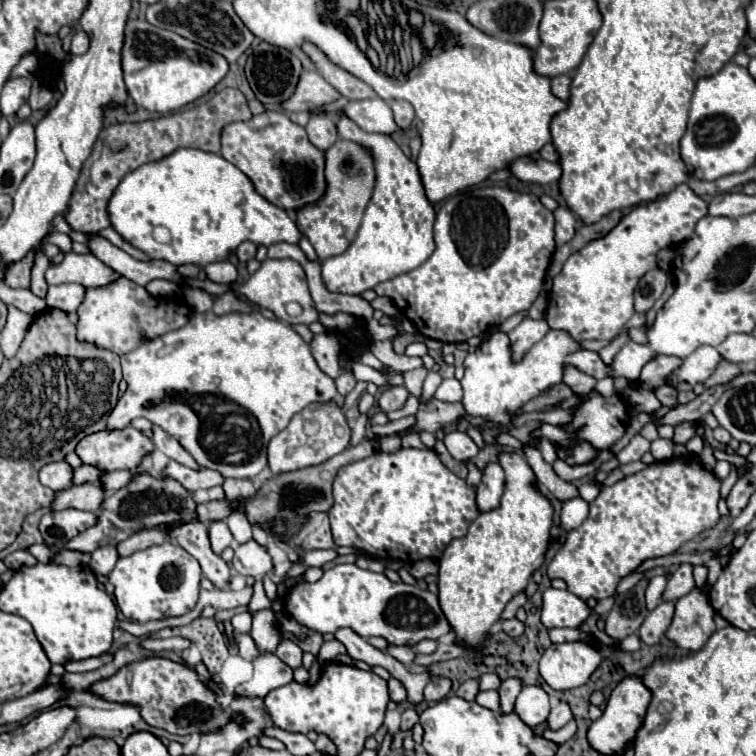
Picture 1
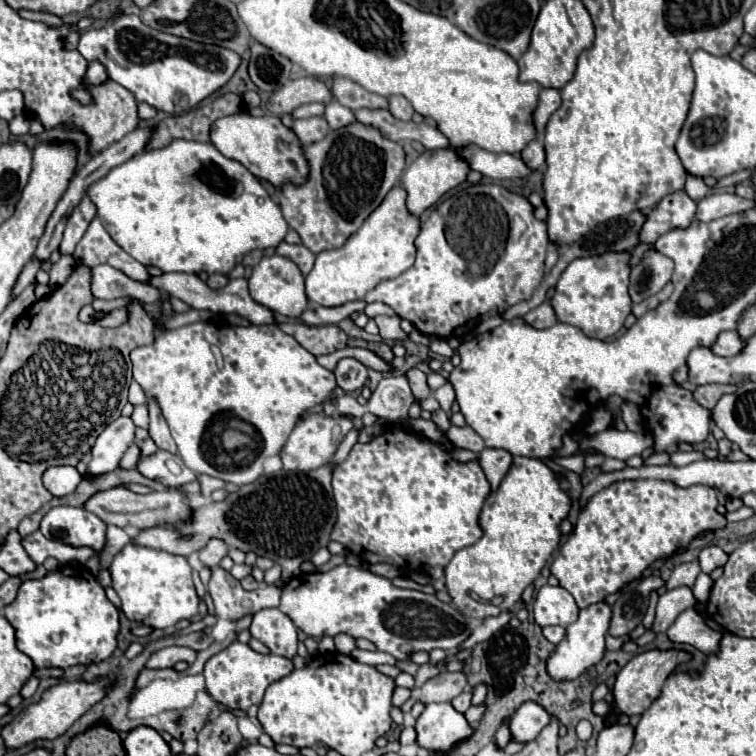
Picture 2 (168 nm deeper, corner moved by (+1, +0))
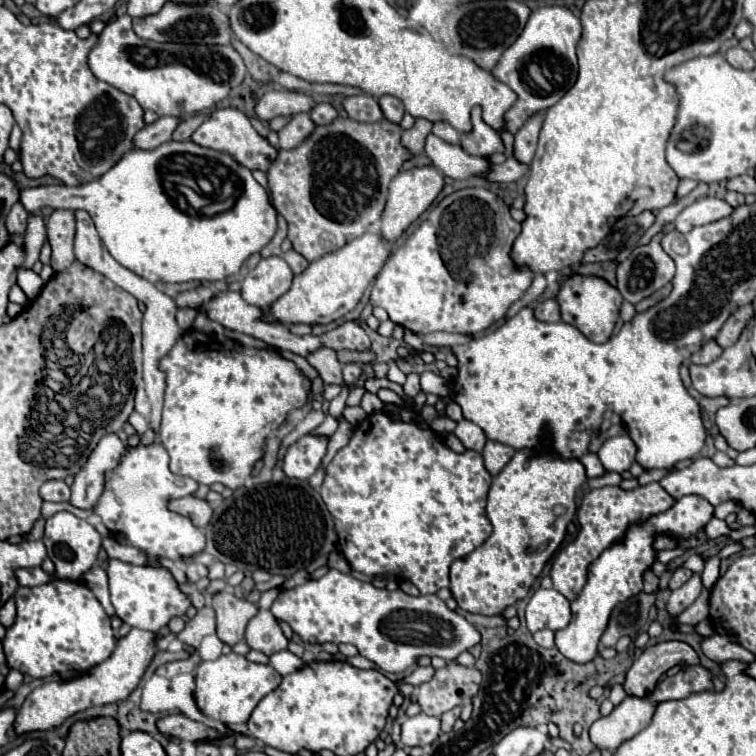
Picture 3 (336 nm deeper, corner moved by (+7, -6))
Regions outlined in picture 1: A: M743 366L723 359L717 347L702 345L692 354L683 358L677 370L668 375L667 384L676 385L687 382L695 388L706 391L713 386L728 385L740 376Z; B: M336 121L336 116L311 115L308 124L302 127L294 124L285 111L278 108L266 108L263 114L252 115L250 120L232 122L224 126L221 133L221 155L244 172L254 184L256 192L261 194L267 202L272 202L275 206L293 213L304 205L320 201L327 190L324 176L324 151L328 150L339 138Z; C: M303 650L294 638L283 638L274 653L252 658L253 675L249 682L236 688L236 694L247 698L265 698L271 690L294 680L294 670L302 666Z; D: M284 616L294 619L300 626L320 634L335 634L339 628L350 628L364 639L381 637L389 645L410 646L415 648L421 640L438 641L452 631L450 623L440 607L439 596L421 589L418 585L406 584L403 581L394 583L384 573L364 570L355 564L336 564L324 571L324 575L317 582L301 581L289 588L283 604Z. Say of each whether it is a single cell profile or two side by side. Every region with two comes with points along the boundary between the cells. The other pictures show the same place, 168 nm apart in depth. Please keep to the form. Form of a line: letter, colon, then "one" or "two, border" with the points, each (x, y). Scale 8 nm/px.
A: two, border (723, 359), (711, 373), (699, 386)
B: two, border (305, 127), (304, 129), (309, 141), (323, 151)
C: two, border (273, 653), (284, 662), (294, 669)
D: one

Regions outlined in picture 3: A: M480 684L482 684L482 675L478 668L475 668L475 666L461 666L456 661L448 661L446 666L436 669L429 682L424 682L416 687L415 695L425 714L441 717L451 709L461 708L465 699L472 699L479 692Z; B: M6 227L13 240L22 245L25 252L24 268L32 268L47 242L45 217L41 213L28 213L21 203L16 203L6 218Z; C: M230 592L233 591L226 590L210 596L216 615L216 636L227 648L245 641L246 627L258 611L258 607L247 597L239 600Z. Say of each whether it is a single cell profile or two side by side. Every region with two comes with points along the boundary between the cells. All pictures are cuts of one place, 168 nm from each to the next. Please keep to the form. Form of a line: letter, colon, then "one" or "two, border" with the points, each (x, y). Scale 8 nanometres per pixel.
A: one
B: two, border (28, 213), (25, 228), (20, 242)
C: one

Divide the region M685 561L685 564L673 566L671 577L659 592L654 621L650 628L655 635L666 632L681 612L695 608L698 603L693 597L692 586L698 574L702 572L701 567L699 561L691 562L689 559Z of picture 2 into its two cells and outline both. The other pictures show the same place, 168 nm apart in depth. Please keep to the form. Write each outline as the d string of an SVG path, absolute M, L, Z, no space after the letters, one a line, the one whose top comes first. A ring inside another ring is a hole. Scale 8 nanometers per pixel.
M685 559L685 561L685 564L673 566L671 577L664 583L664 589L673 590L680 588L680 586L686 586L686 588L694 586L698 574L702 572L699 561L691 562L689 559Z
M686 586L673 590L663 588L659 593L654 621L650 628L655 635L666 632L681 612L695 608L698 603L693 597L692 588L686 588Z

